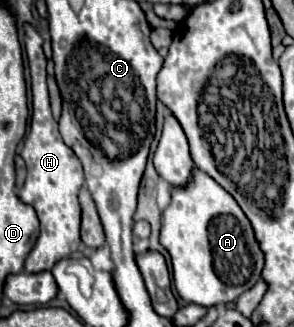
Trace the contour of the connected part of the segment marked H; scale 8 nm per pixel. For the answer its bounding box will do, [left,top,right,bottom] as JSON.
[18,24,84,274]

